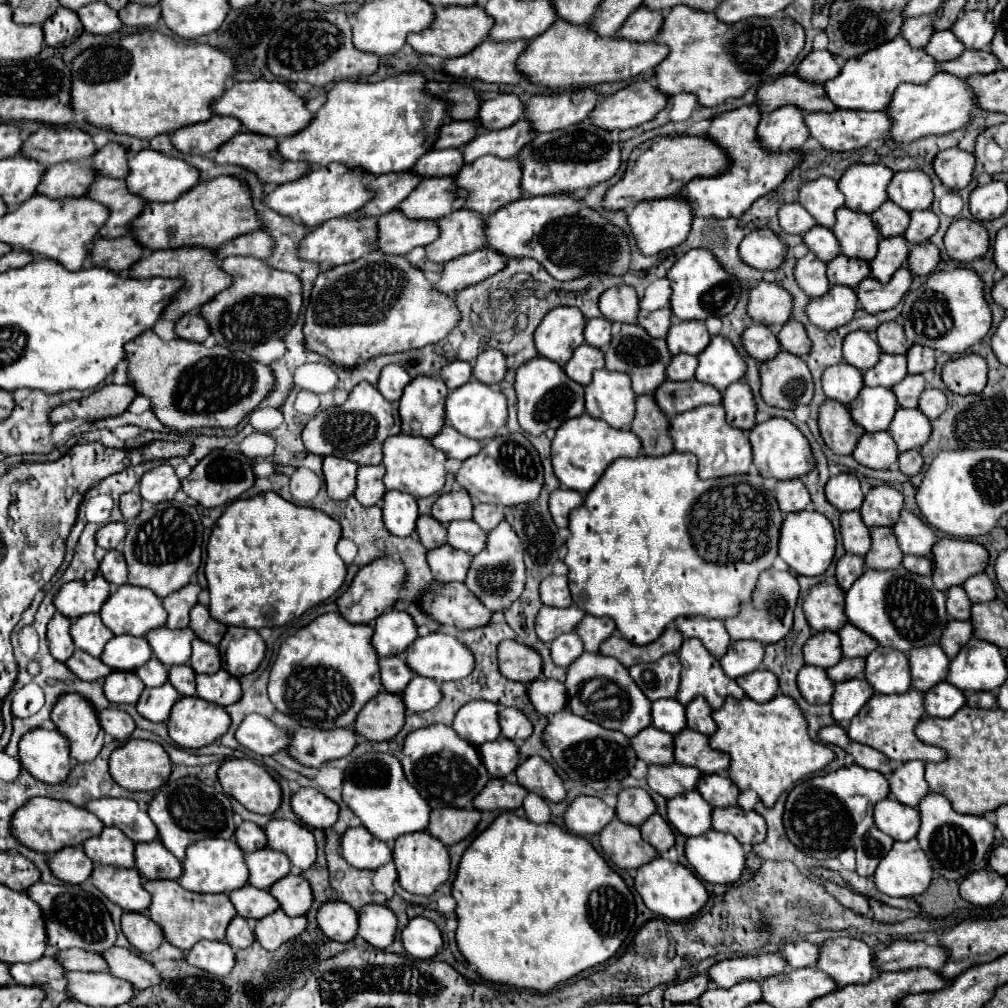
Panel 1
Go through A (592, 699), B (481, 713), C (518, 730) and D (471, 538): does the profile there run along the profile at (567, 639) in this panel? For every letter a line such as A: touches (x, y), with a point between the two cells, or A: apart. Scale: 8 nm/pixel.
A: touches (577, 657)
B: apart
C: apart
D: apart

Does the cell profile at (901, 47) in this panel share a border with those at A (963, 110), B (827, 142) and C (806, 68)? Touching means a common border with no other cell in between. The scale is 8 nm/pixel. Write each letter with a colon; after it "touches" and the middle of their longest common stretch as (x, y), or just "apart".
A: touches (907, 82)
B: touches (860, 110)
C: touches (835, 75)

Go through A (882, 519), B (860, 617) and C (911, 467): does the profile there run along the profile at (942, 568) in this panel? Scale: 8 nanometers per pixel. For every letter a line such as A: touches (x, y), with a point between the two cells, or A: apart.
A: apart
B: touches (936, 587)
C: apart

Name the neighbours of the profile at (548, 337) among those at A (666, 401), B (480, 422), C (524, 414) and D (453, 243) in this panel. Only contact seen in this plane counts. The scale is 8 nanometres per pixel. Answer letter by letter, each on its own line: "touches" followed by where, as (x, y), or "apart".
A: apart
B: apart
C: touches (550, 359)
D: apart

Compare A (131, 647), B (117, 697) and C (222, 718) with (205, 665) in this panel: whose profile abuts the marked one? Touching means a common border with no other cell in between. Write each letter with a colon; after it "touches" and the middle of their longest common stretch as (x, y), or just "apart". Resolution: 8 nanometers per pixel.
A: apart
B: apart
C: apart

